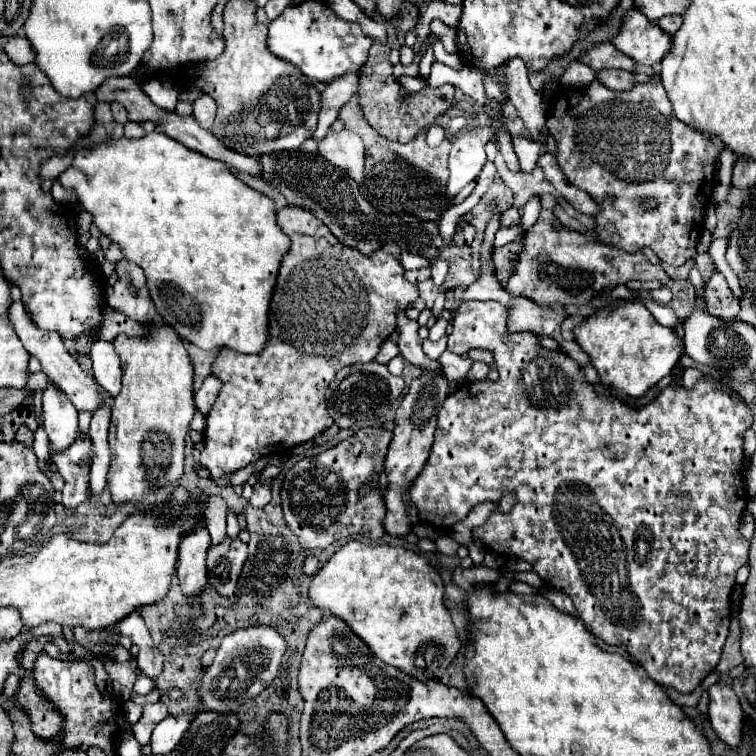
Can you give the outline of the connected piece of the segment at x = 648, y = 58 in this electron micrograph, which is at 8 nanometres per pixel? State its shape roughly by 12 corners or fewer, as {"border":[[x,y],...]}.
{"border":[[630,9],[612,45],[636,63],[662,61],[672,41]]}

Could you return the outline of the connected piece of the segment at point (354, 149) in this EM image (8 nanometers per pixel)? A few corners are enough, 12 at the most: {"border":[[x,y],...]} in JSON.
{"border":[[332,127],[318,153],[362,187],[362,139]]}

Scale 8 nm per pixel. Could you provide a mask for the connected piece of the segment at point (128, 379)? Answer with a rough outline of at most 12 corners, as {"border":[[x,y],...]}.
{"border":[[170,327],[118,335],[112,501],[184,473],[192,363]]}

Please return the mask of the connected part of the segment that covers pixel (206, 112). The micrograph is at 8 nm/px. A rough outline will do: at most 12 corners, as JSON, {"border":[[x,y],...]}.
{"border":[[208,93],[194,101],[194,113],[204,129],[216,117],[216,103]]}

